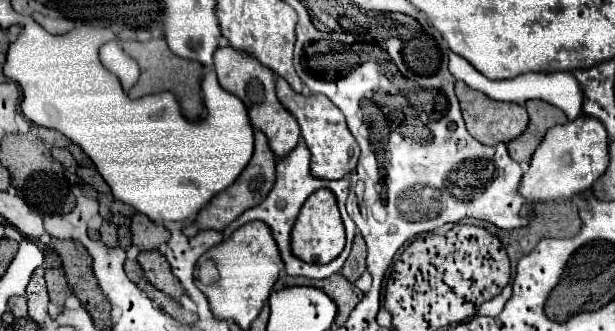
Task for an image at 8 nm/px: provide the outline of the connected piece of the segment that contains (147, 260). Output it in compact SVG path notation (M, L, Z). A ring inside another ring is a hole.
M153 250L153 252L141 252L137 256L137 262L141 264L145 276L149 278L149 282L155 288L159 288L161 292L169 294L175 300L183 294L181 282L173 276L171 266L169 266L169 262L167 262L167 258L163 254L159 254L157 250Z

